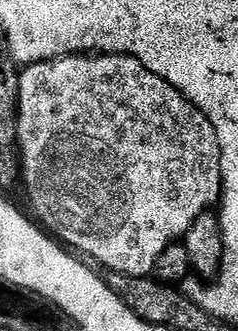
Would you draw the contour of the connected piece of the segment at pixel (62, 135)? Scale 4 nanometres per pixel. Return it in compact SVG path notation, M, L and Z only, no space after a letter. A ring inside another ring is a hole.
M91 52L89 54L66 54L62 58L50 58L46 62L32 62L25 67L18 75L18 153L20 155L20 175L21 185L26 188L26 194L30 197L30 206L38 213L37 221L55 239L61 240L67 247L73 248L75 251L83 250L87 254L87 259L95 258L102 266L107 266L107 271L116 274L127 274L133 278L145 278L153 275L156 260L160 260L160 252L164 252L164 248L168 248L174 242L185 239L188 228L192 228L192 220L196 220L196 216L207 213L211 208L219 205L222 196L222 153L220 152L220 144L218 137L214 131L214 125L204 116L204 112L200 112L192 105L184 95L179 92L172 84L168 84L168 80L164 80L160 76L156 76L156 72L152 72L148 68L144 68L144 64L140 64L140 60L136 60L131 54L103 54L101 52Z

